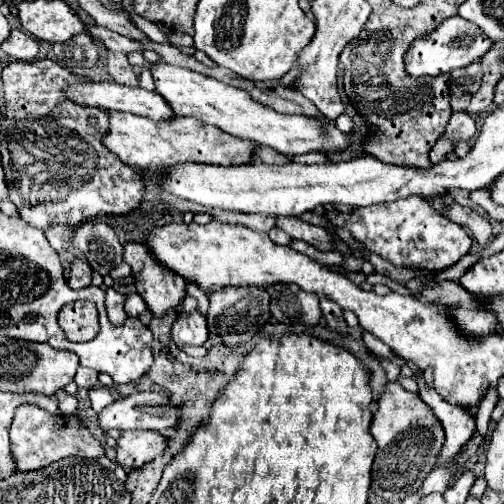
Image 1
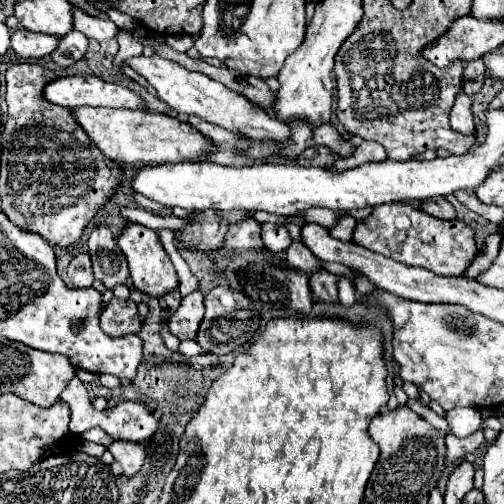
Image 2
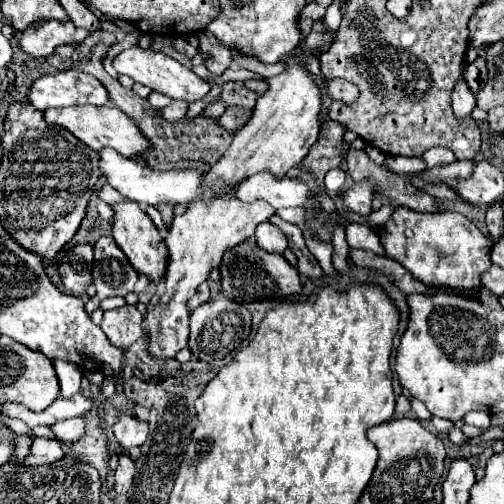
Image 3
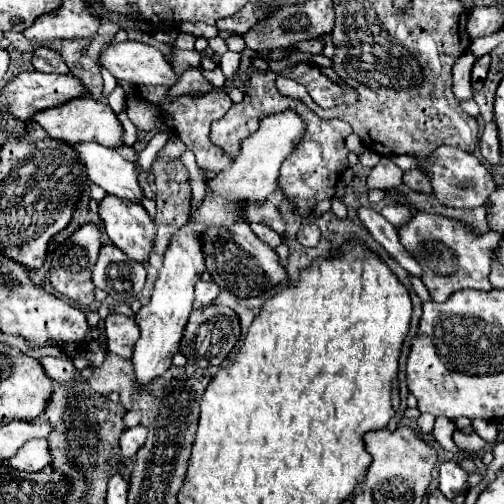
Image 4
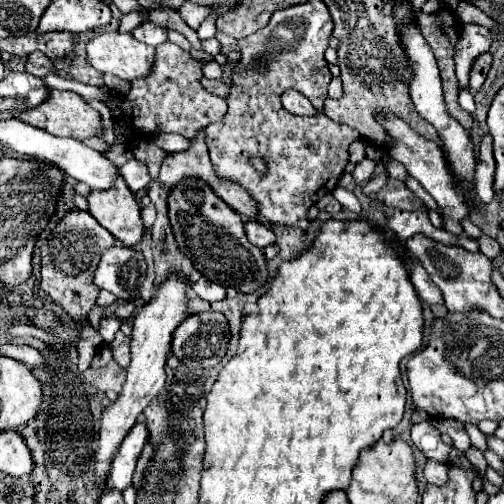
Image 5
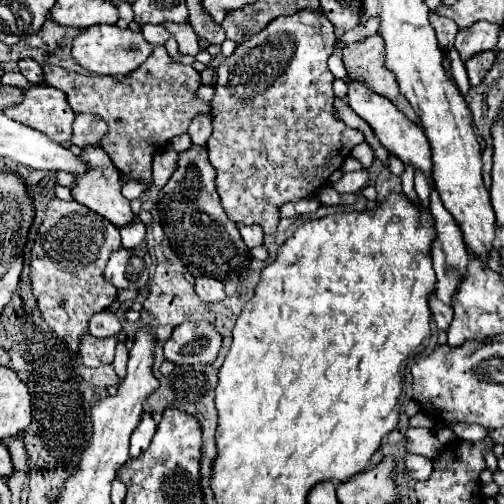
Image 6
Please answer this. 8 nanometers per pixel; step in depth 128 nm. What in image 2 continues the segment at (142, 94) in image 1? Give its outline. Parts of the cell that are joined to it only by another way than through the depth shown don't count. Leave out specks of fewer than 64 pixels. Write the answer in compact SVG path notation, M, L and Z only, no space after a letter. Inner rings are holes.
M66 76L44 86L44 100L64 106L108 106L108 108L144 108L144 102L126 86L104 82L96 76Z

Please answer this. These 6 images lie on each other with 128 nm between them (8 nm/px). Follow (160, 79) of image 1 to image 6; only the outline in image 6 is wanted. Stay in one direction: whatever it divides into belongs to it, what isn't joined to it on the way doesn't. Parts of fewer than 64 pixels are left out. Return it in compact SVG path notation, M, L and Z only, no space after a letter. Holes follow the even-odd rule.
M94 24L92 28L84 28L72 42L72 58L86 72L92 72L92 74L126 76L132 70L136 70L150 54L152 54L152 44L144 40L142 32L130 30L130 28L108 26L108 24Z

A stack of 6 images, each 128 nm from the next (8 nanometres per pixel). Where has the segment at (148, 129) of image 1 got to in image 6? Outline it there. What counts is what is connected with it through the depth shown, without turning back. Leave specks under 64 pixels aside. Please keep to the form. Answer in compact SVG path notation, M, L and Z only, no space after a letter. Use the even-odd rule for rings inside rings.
M30 86L22 90L22 100L6 106L4 114L24 126L44 132L60 144L72 138L74 112L66 104L64 92L52 86Z

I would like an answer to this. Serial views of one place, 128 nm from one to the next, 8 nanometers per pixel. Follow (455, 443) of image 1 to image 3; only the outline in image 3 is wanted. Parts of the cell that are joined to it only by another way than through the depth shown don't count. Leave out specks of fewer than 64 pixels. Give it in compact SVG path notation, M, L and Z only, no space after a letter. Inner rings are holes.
M470 412L466 418L464 418L466 424L472 424L472 426L478 426L482 430L488 430L490 428L490 416L486 412Z

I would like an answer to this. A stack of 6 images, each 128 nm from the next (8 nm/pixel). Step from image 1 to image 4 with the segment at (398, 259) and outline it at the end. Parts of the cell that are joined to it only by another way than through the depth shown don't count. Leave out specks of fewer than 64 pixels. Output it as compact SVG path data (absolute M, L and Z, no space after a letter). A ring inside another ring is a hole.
M416 212L416 216L404 228L398 228L400 242L418 260L418 264L424 270L422 282L426 284L434 302L444 302L448 300L448 296L452 296L452 292L464 288L474 288L484 292L492 290L488 280L490 262L496 254L496 248L500 246L498 242L502 240L502 234L490 230L482 236L472 236L464 226L466 222L456 222L436 214Z

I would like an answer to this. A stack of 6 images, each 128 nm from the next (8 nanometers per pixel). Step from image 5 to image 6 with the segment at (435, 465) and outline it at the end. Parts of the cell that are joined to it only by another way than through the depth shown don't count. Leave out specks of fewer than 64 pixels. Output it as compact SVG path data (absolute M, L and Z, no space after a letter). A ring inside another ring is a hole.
M406 454L406 474L412 480L426 480L432 474L432 460L418 454Z

